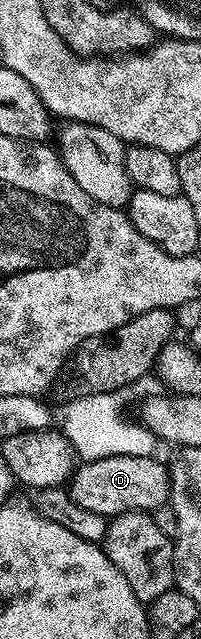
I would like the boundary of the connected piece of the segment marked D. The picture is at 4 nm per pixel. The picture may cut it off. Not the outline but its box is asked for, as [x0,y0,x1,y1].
[69,456,171,517]

